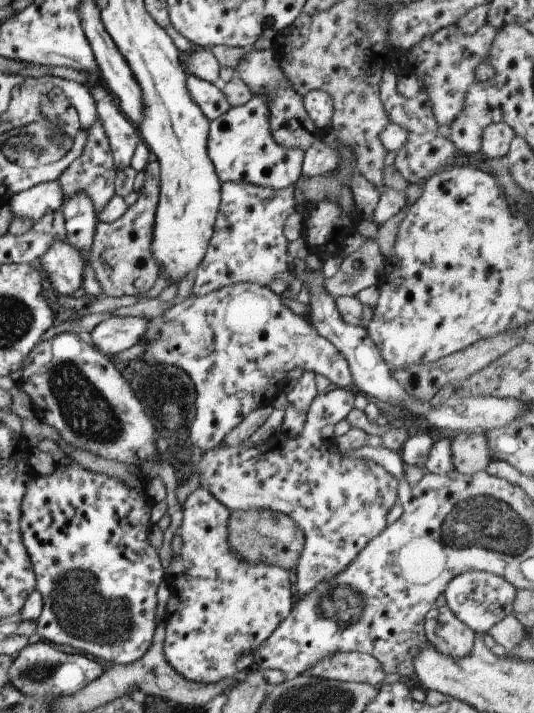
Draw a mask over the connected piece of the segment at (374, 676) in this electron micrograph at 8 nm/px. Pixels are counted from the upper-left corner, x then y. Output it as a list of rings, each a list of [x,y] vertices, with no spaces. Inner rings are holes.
[[[351,651],[346,653],[335,653],[328,656],[311,667],[308,674],[314,677],[324,679],[337,679],[338,681],[345,681],[348,683],[367,683],[368,685],[378,687],[381,680],[385,678],[385,672],[382,666],[377,662],[370,654],[358,653],[357,651]]]

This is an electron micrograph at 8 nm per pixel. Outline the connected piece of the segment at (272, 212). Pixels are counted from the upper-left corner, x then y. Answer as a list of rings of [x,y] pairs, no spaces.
[[[225,181],[220,184],[220,197],[211,238],[204,257],[193,272],[194,279],[190,292],[196,297],[237,283],[257,283],[267,287],[271,281],[279,279],[283,272],[290,270],[285,256],[288,242],[284,237],[283,227],[285,219],[296,206],[293,187],[276,191],[247,183]]]

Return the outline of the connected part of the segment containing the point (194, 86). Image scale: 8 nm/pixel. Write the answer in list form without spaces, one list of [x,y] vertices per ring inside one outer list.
[[[186,73],[185,88],[191,100],[209,122],[221,116],[230,107],[220,91],[219,85],[212,85],[195,75]]]

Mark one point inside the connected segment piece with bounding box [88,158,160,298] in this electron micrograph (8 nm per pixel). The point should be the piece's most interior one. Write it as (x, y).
(120, 257)

